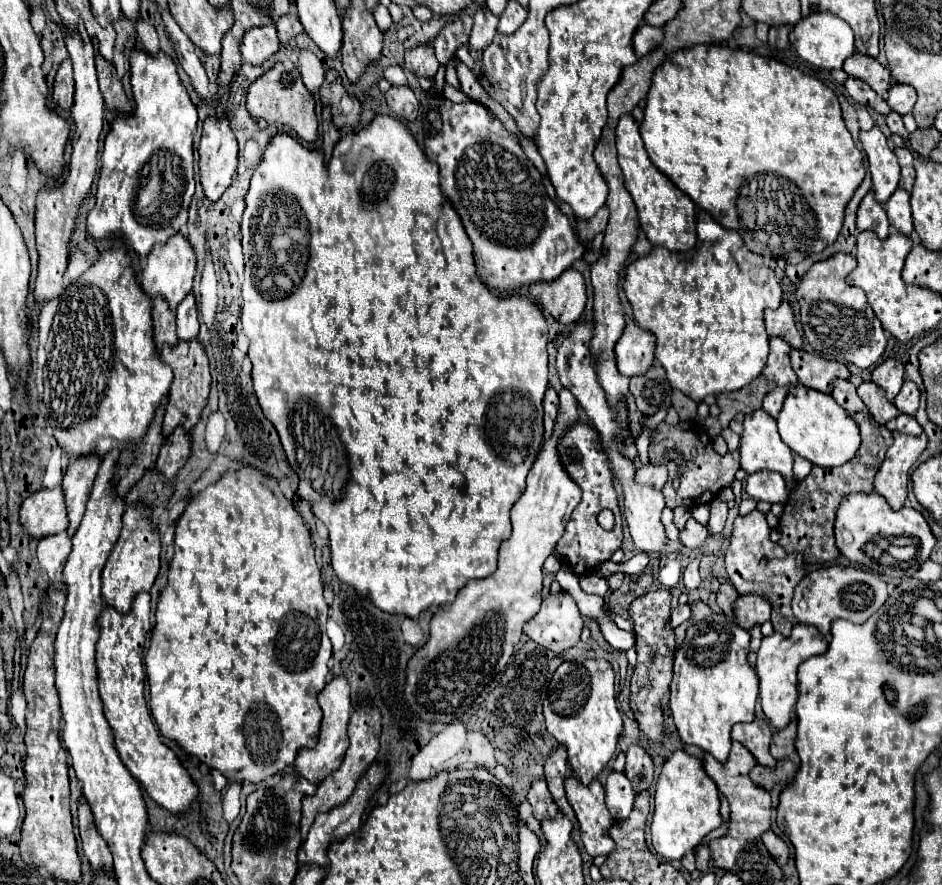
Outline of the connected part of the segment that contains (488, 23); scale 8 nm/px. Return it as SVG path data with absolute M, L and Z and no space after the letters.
M480 8L474 14L474 28L468 44L470 50L484 50L496 34L496 26L498 26L498 18L492 12L488 12L488 8Z

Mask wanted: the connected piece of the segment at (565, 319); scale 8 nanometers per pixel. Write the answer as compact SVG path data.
M568 268L560 278L552 282L540 282L530 286L530 294L548 310L556 322L574 324L586 308L586 284L584 276Z

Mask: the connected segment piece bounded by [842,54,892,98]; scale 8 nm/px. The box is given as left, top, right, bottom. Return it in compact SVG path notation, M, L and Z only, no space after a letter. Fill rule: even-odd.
M852 54L844 62L842 68L848 76L862 78L876 94L886 98L886 92L892 86L892 76L890 76L890 70L886 66L882 66L876 58L870 58L864 54Z

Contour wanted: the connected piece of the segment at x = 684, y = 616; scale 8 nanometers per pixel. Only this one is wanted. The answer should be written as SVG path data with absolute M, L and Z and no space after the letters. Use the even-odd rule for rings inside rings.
M678 604L678 606L672 610L670 622L672 622L672 626L676 628L676 626L680 626L682 622L686 622L688 618L690 618L690 606L688 606L688 604Z

